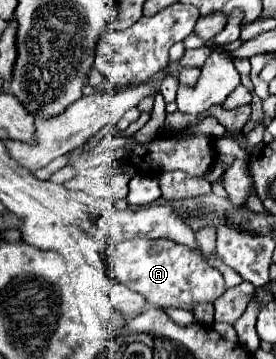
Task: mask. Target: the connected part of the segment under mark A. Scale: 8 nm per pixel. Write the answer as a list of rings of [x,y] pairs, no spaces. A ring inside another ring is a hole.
[[[134,238],[126,242],[118,242],[106,248],[106,268],[108,274],[114,276],[120,284],[138,292],[146,298],[146,302],[164,308],[184,308],[192,310],[192,306],[202,302],[214,302],[224,294],[222,276],[212,266],[206,266],[198,254],[190,254],[186,246],[178,246],[168,240],[148,240]]]

